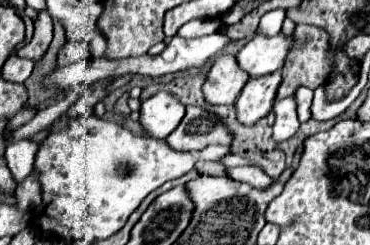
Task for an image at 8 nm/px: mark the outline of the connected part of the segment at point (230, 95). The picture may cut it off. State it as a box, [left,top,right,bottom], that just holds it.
[203,54,249,104]

